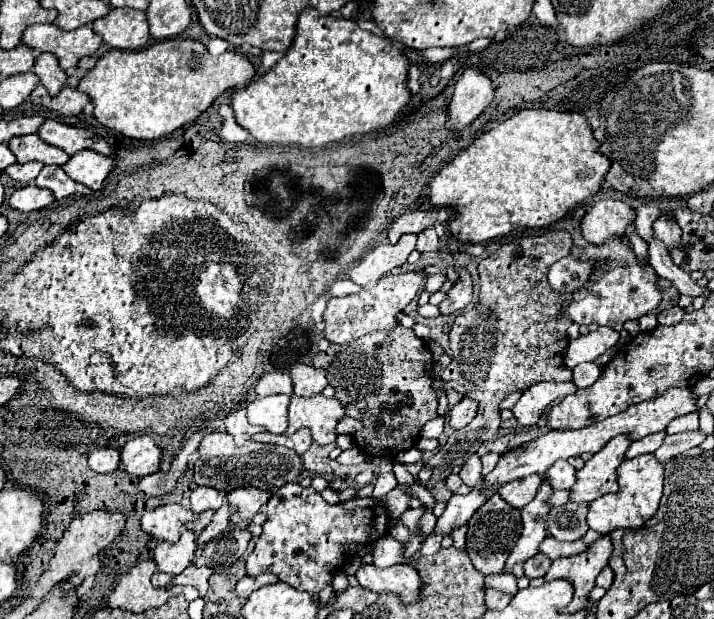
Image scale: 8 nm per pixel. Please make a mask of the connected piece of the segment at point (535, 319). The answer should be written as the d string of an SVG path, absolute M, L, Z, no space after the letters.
M547 232L503 244L479 264L479 302L473 310L461 312L451 326L451 364L440 367L436 363L434 368L435 376L461 384L465 396L479 402L477 416L469 426L453 432L435 454L429 454L427 466L463 466L483 442L497 436L499 404L503 398L543 380L565 382L571 378L571 370L565 366L567 326L571 322L561 314L567 296L553 292L547 282L549 266L567 256L571 246L569 232Z

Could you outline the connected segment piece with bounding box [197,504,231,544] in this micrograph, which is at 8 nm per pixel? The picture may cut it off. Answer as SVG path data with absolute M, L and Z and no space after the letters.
M227 504L221 506L221 508L215 512L211 524L209 524L209 526L207 526L199 536L197 536L197 542L199 542L199 544L205 544L205 542L213 540L215 536L219 536L221 532L225 532L227 526L229 526L229 516L231 516L229 506L227 506Z

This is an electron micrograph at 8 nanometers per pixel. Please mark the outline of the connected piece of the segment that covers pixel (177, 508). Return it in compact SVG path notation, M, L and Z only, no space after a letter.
M165 504L143 514L141 530L159 542L175 542L181 538L181 526L189 520L193 520L193 514L181 504Z

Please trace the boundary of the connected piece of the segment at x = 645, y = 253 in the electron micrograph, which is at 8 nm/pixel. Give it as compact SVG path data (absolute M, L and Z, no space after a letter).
M631 226L629 228L629 240L631 240L631 246L633 246L633 252L635 252L635 256L639 258L639 262L645 262L645 264L649 264L649 250L647 250L647 242L645 240L641 240L639 236L637 236L637 232L635 232L635 228Z

